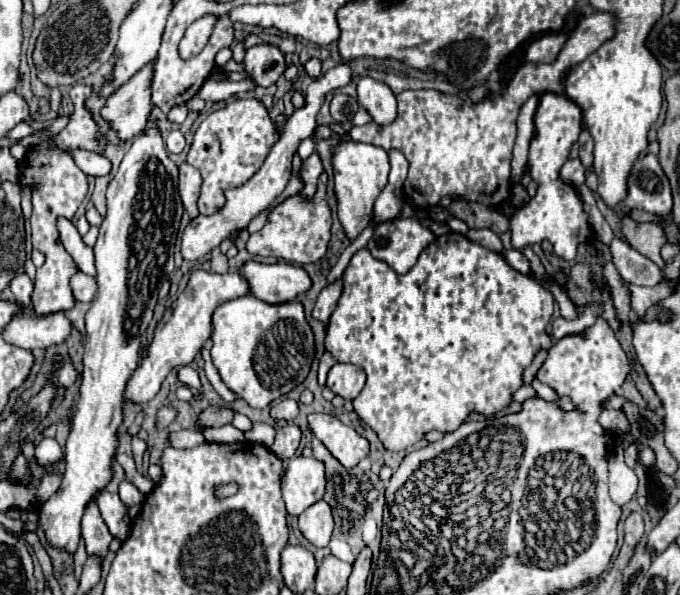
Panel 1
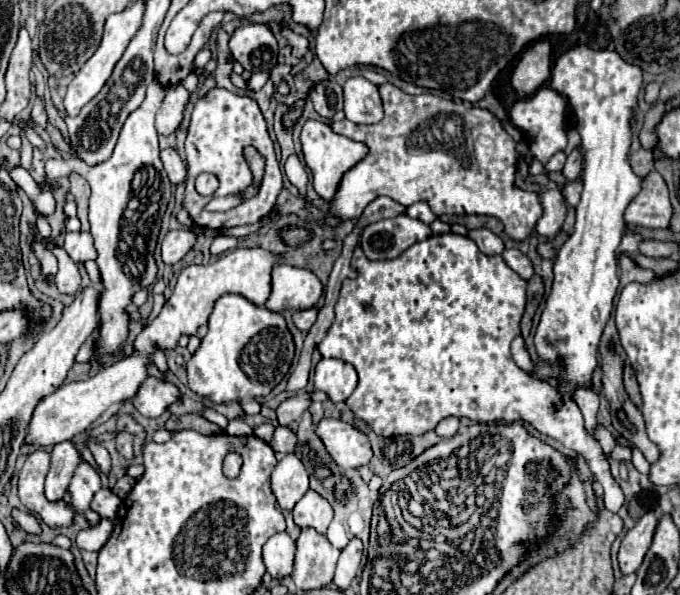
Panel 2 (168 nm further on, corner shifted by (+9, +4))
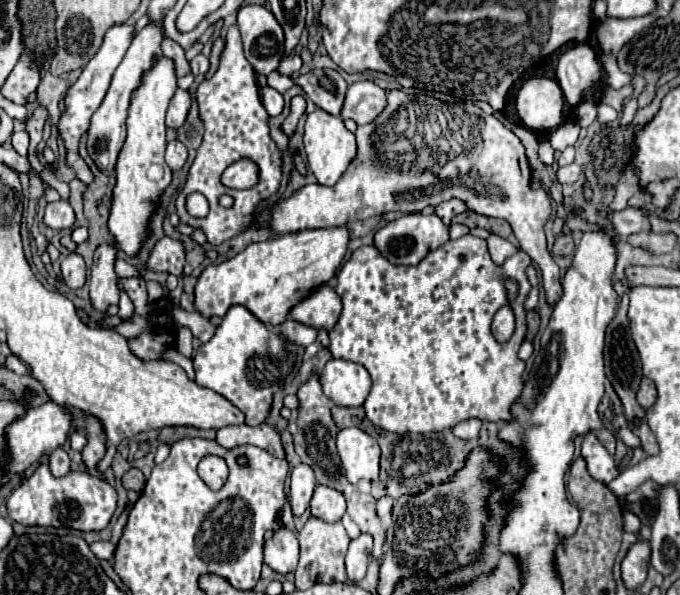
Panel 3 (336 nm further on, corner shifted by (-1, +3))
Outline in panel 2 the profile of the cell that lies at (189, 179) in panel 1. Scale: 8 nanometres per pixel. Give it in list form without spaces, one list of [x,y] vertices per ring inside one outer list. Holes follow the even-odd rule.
[[[162,149],[160,159],[162,159],[162,165],[164,165],[164,171],[168,173],[168,177],[174,185],[178,185],[186,179],[186,167],[184,167],[180,155],[176,153],[176,149]]]

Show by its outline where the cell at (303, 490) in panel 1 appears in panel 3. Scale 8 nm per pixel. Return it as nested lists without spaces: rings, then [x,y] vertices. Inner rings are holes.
[[[308,464],[294,466],[290,474],[290,506],[296,516],[308,508],[314,488],[316,488],[316,478],[312,468]]]

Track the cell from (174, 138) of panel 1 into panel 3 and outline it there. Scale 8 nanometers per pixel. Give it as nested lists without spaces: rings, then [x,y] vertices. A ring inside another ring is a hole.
[[[178,88],[176,94],[174,94],[174,98],[172,98],[172,102],[170,102],[168,114],[166,114],[166,126],[168,128],[180,128],[186,122],[186,118],[188,118],[190,104],[192,104],[190,92]]]

